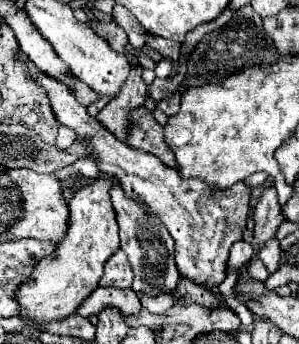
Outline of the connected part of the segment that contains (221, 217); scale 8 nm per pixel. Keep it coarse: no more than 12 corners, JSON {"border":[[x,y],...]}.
{"border":[[45,88],[103,174],[159,218],[183,278],[211,290],[243,240],[249,188],[209,192],[109,134],[75,94]]}

